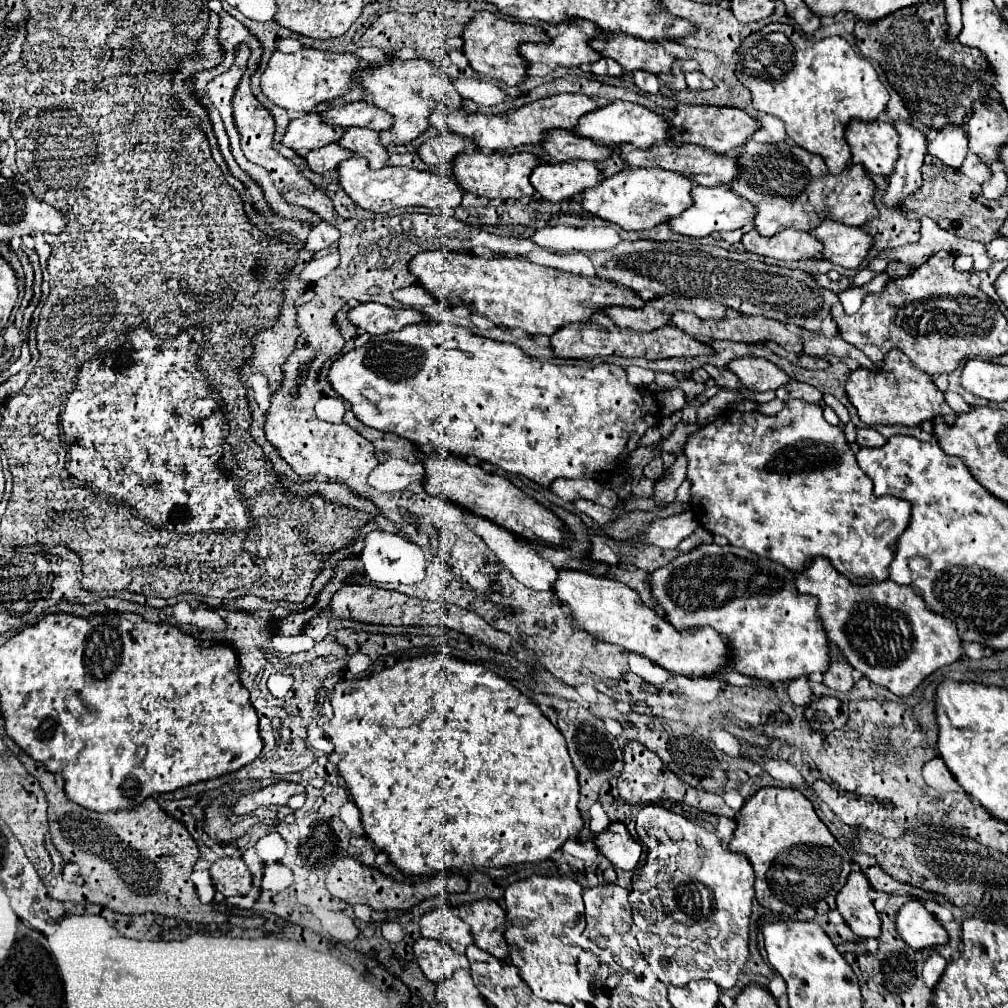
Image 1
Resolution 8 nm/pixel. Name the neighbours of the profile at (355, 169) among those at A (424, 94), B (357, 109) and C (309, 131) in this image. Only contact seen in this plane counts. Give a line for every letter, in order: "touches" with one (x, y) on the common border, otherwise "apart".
A: apart
B: apart
C: apart

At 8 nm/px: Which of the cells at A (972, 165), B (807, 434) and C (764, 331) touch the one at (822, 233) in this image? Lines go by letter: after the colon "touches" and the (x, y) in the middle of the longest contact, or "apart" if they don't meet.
A: apart
B: apart
C: apart

